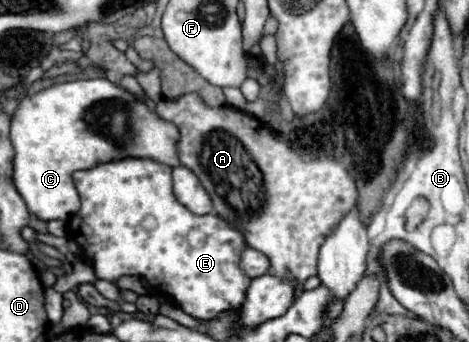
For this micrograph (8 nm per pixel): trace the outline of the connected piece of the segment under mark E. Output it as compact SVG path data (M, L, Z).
M120 159L120 161L110 161L110 163L102 163L94 169L86 169L86 171L76 171L74 173L74 185L80 193L80 199L82 199L82 209L80 209L80 225L78 225L78 239L74 237L74 241L80 245L86 261L94 267L94 273L98 279L106 279L110 283L116 283L122 275L132 275L132 277L140 277L144 279L150 289L154 291L160 291L164 293L166 297L170 297L184 313L188 313L190 317L194 319L202 319L202 321L210 321L210 319L216 319L220 313L224 311L236 311L242 307L242 303L246 301L246 291L250 287L250 277L240 269L240 257L242 257L242 251L246 249L246 241L244 241L244 235L242 231L238 231L236 227L230 227L230 223L226 223L220 215L194 215L192 211L188 211L176 197L174 197L174 191L172 191L172 169L158 163L158 161L152 161L152 159Z

